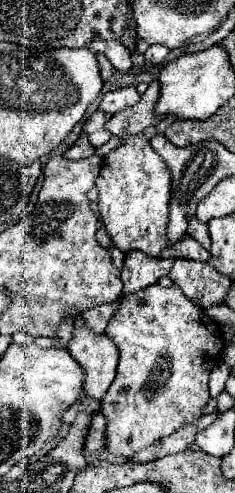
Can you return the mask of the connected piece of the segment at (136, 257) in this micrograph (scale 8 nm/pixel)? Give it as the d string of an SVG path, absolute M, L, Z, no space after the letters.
M140 250L126 252L124 268L122 268L122 294L132 294L136 290L148 288L150 284L156 284L160 276L166 276L172 268L172 258L154 258Z

